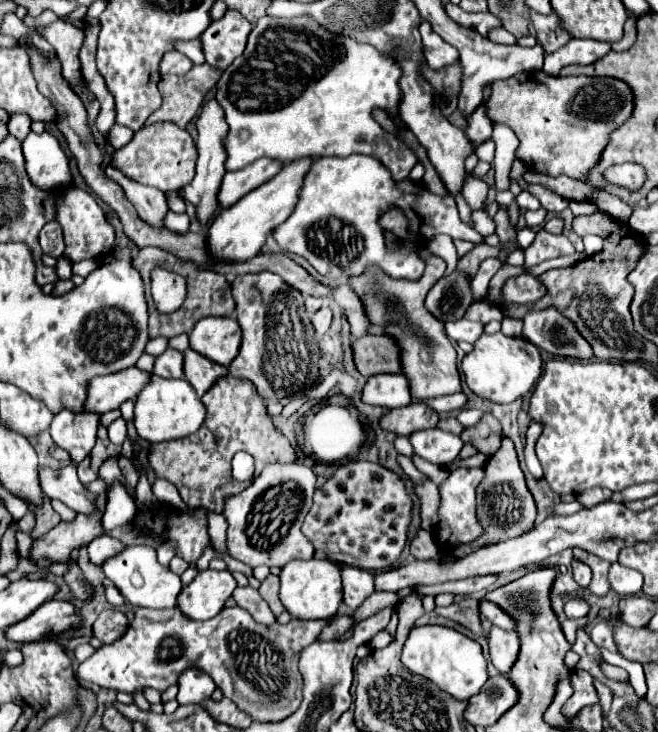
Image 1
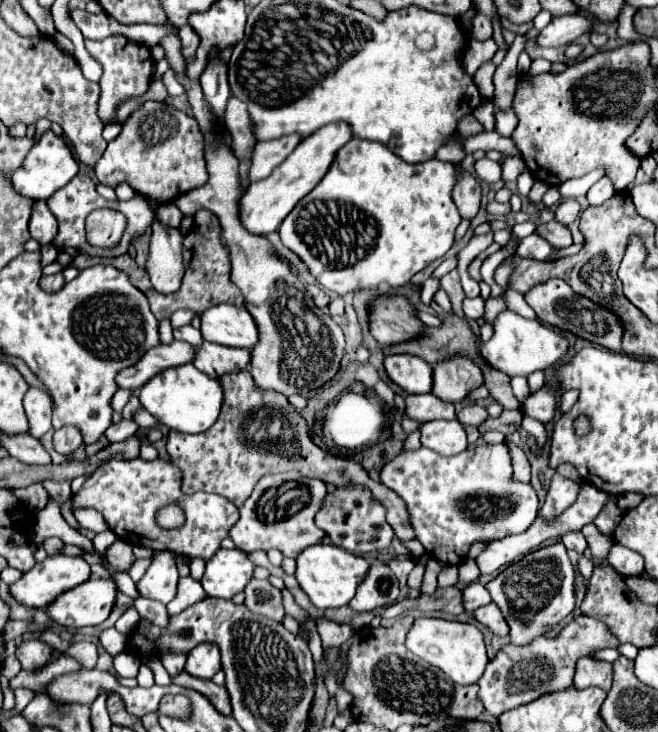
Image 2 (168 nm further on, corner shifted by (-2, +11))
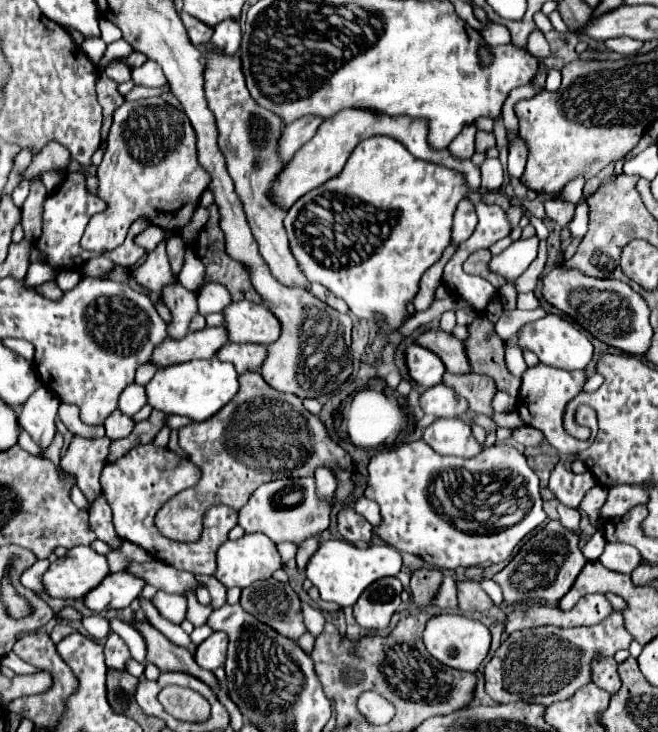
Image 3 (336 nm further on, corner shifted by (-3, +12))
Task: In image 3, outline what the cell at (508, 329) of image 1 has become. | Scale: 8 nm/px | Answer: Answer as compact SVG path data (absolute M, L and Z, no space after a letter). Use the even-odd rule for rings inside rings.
M582 194L578 206L576 206L576 214L574 214L574 220L570 222L570 232L571 237L561 243L560 254L563 255L568 245L571 243L574 238L582 240L588 232L588 194Z

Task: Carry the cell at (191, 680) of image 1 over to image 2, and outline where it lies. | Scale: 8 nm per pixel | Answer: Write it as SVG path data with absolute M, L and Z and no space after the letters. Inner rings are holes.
M201 643L187 655L185 671L197 679L211 679L219 669L219 649L213 643Z

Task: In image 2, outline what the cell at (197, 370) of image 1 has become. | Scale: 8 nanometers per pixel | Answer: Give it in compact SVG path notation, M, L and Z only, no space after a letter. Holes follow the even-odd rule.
M203 341L197 351L193 365L207 373L209 377L221 377L225 373L241 371L249 363L249 351L247 349L233 349L233 347L221 347L209 341Z

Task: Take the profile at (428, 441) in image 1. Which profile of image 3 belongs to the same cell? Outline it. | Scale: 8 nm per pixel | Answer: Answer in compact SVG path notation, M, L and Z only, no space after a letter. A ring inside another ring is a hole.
M460 418L436 420L424 430L422 440L430 444L438 454L450 454L462 458L472 458L484 450L484 446L476 442L476 438L472 436L470 426Z

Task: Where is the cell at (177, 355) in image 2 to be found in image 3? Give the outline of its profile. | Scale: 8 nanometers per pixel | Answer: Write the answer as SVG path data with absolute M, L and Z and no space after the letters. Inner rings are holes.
M224 326L204 328L190 332L182 340L164 340L152 354L152 362L158 366L172 366L178 362L212 358L228 342L228 332Z

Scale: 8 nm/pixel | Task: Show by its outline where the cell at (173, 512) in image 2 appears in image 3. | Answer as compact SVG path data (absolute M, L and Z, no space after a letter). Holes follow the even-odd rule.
M260 372L240 376L238 396L222 412L210 420L180 428L180 446L192 462L200 464L202 480L198 486L170 498L156 514L160 534L178 542L196 542L200 538L202 516L210 506L224 504L240 510L262 482L276 480L278 474L300 478L312 476L318 466L338 468L352 462L348 452L330 438L328 428L302 406L298 396L270 388Z

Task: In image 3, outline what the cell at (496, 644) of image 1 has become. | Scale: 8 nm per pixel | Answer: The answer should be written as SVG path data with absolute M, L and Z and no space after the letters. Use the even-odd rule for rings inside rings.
M458 580L458 608L460 612L488 612L494 604L482 590L480 580Z

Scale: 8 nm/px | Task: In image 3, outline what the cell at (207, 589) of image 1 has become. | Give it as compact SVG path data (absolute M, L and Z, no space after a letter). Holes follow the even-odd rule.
M262 532L254 534L244 534L240 540L228 540L218 548L218 568L216 568L216 578L226 586L238 586L246 588L256 580L268 580L278 568L282 568L282 558L276 550L276 544Z

